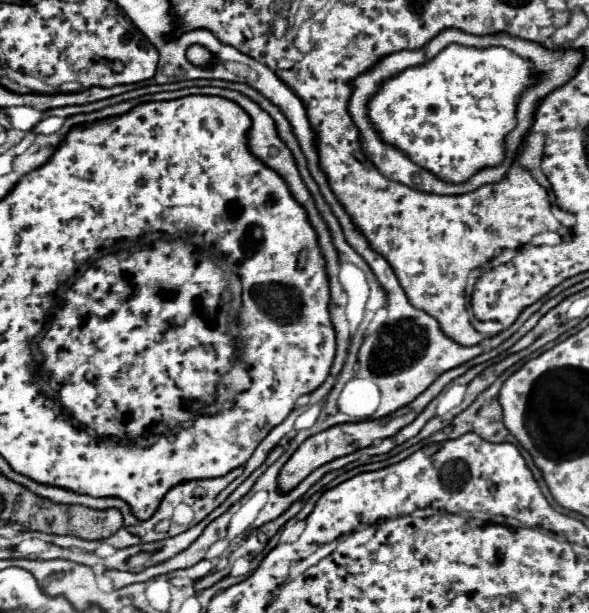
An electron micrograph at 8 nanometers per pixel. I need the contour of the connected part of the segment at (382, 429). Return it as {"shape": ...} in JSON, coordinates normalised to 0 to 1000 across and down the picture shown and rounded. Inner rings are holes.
{"shape":[[[866,548],[856,561],[849,561],[846,568],[815,577],[812,584],[798,587],[798,591],[788,594],[784,600],[778,600],[778,604],[767,600],[767,604],[754,607],[754,610],[750,610],[740,623],[733,623],[706,653],[699,653],[699,659],[693,659],[693,662],[686,662],[686,666],[679,666],[679,669],[672,669],[672,672],[652,679],[652,692],[649,692],[649,685],[618,685],[618,688],[604,688],[604,692],[574,692],[574,695],[564,695],[564,698],[557,698],[557,701],[547,701],[547,705],[526,711],[523,718],[516,718],[516,721],[509,724],[509,731],[506,731],[506,734],[496,741],[496,747],[482,757],[482,763],[479,763],[475,777],[472,777],[472,793],[475,793],[475,799],[482,799],[482,803],[496,799],[496,796],[506,793],[530,767],[537,767],[540,760],[547,760],[547,757],[553,757],[553,754],[564,754],[567,747],[577,747],[577,744],[598,741],[598,737],[604,737],[604,734],[611,734],[611,731],[621,731],[621,728],[628,728],[635,718],[666,715],[666,711],[669,711],[672,705],[679,705],[686,695],[693,695],[696,688],[703,688],[703,682],[723,666],[723,659],[727,659],[730,653],[737,653],[737,649],[750,639],[750,633],[754,633],[761,623],[767,623],[778,610],[784,610],[791,600],[801,600],[801,597],[808,597],[808,594],[815,594],[815,591],[825,591],[825,587],[846,581],[849,574],[862,571],[866,564],[869,564],[869,548]],[[771,607],[774,607],[774,610],[771,610]]]}

